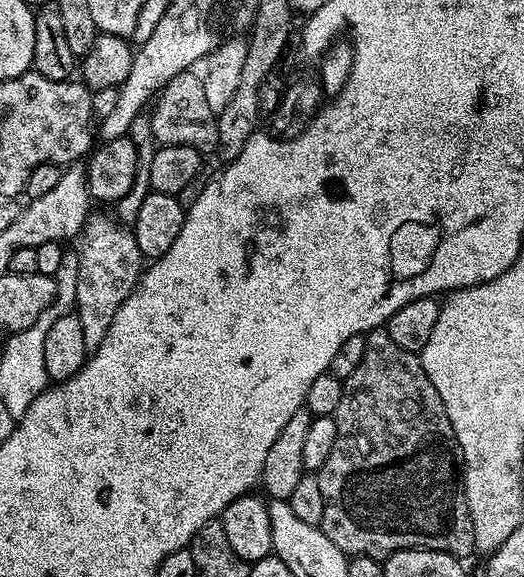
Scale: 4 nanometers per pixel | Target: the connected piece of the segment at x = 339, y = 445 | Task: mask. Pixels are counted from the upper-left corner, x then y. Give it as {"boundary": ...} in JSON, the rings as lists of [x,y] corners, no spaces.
{"boundary":[[[386,329],[368,330],[365,334],[365,356],[361,356],[361,364],[357,364],[354,372],[343,379],[341,404],[337,404],[334,415],[337,424],[337,440],[333,443],[333,452],[329,460],[317,471],[321,484],[321,497],[325,499],[325,512],[321,529],[337,548],[341,548],[348,556],[362,556],[365,558],[386,559],[388,554],[395,554],[399,550],[440,550],[460,560],[467,560],[471,553],[476,553],[477,547],[473,536],[473,524],[469,516],[469,504],[463,495],[463,487],[457,477],[457,447],[453,424],[445,412],[445,404],[441,396],[437,396],[437,388],[425,376],[420,355],[405,352],[389,337]]]}

